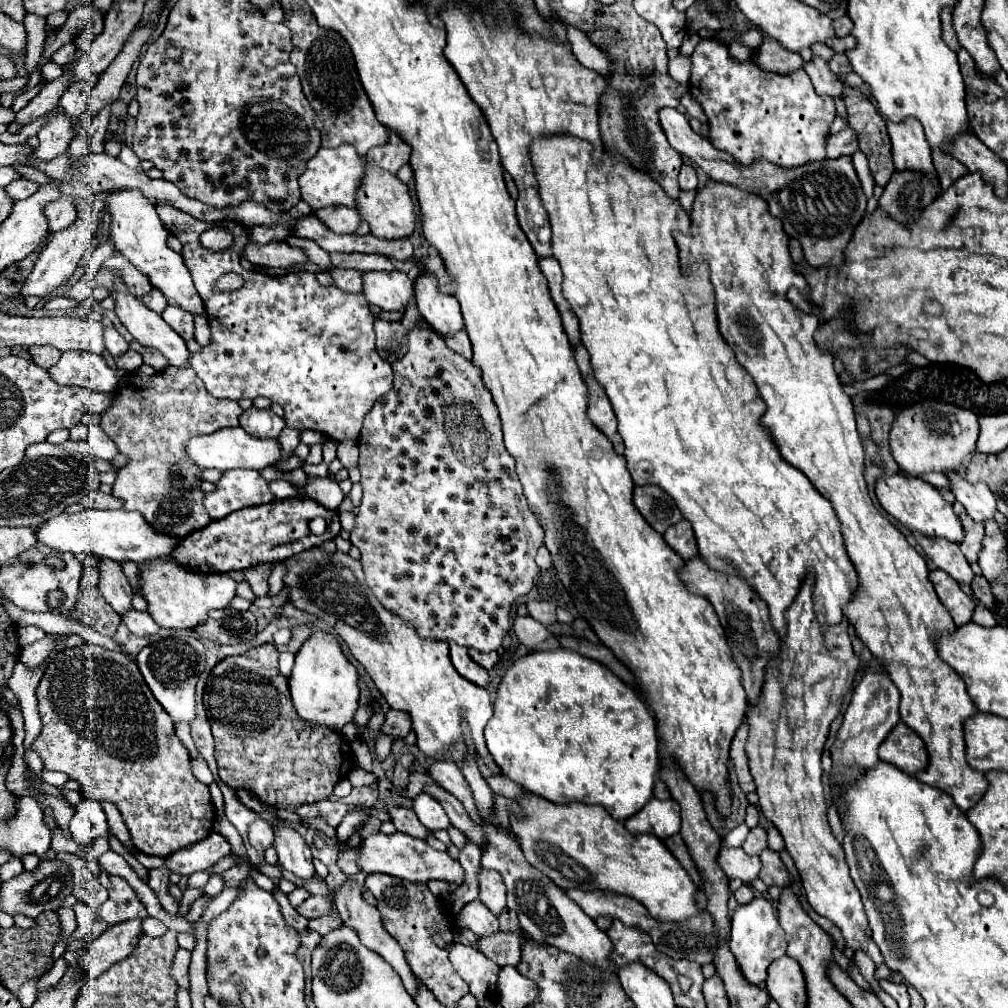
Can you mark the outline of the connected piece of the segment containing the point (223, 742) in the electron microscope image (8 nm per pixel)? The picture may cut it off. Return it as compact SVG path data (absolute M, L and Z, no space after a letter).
M272 643L252 647L244 655L226 657L216 663L206 679L204 709L216 743L220 779L230 789L250 789L256 797L264 799L264 803L270 803L278 809L296 811L304 803L328 799L336 781L346 777L350 767L356 763L356 757L350 751L350 743L340 733L326 727L312 727L296 715L288 691L288 679L278 671L278 651Z

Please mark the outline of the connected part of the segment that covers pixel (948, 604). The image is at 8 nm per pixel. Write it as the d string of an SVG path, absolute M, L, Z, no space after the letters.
M940 569L930 571L928 579L932 579L930 583L934 585L942 605L950 611L956 627L966 625L972 619L974 601L960 589L960 585L946 571L940 571Z

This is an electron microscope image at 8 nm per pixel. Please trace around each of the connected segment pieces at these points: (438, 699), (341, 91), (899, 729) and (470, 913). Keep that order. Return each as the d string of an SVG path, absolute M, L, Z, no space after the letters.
M312 547L286 559L284 563L284 587L288 589L288 601L292 607L312 613L334 627L354 659L372 677L386 703L392 709L408 711L418 735L418 749L424 755L440 757L446 747L454 745L456 739L462 739L460 719L466 717L478 755L494 771L494 775L500 775L484 743L484 727L492 717L488 691L458 675L452 667L446 641L420 637L412 623L394 611L388 611L366 585L360 561L352 559L348 553L324 553L320 547Z
M296 5L284 7L282 23L292 33L294 49L290 53L290 63L296 67L302 91L314 107L314 125L320 131L322 147L340 147L348 143L356 147L360 157L364 157L368 149L384 145L388 141L388 129L374 115L372 103L360 85L354 57L344 37L332 29L322 29L312 13L306 13Z
M902 721L882 741L878 757L908 775L916 775L928 765L928 753L922 739Z
M480 899L464 905L462 911L458 913L456 921L460 927L474 931L478 937L498 931L498 917L492 915L492 911L488 911L488 907L484 903L480 903Z

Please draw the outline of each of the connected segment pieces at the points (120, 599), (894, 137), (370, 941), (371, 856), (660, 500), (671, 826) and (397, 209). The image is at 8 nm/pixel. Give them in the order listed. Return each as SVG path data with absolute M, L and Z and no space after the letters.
M102 557L98 563L98 571L100 571L100 581L98 581L98 591L100 595L110 603L110 607L116 613L124 613L130 611L130 599L132 599L132 587L126 579L126 575L122 573L122 567L118 561L106 559Z
M904 119L904 123L892 123L886 121L888 135L892 141L892 157L898 171L904 169L918 169L926 171L930 177L934 177L934 165L932 165L932 151L924 137L922 125L918 119Z
M348 881L348 883L344 883L344 885L334 893L334 903L336 903L338 913L340 913L340 917L342 917L342 923L348 925L348 927L352 927L352 929L358 933L362 945L366 945L368 949L372 949L372 951L376 951L378 955L382 955L382 957L392 965L392 969L400 975L400 979L402 979L406 991L408 991L410 995L416 995L416 977L414 977L414 973L410 971L410 967L408 967L408 963L406 963L406 959L404 959L404 953L402 953L400 945L396 943L396 939L392 939L392 937L388 935L388 931L386 931L384 925L382 925L382 919L380 919L378 909L372 907L370 903L366 903L366 899L362 897L362 891L364 891L364 889L362 889L356 881Z
M398 831L394 835L372 833L366 839L362 839L360 857L356 863L364 873L386 873L414 883L428 883L430 879L440 879L450 885L464 883L464 869L456 859L452 859L448 853L440 853L432 849L424 839L416 839Z
M656 485L634 487L634 505L648 521L648 525L658 533L664 533L668 527L676 525L682 519L682 513L678 511L674 499Z
M650 799L636 815L628 817L624 825L632 835L652 833L660 839L668 839L680 831L680 805L674 799Z
M366 161L362 165L364 175L360 181L360 187L356 191L356 209L360 213L360 219L370 225L370 235L378 239L404 239L410 237L414 231L414 205L408 195L408 187L392 173L380 169L380 167L370 167Z

